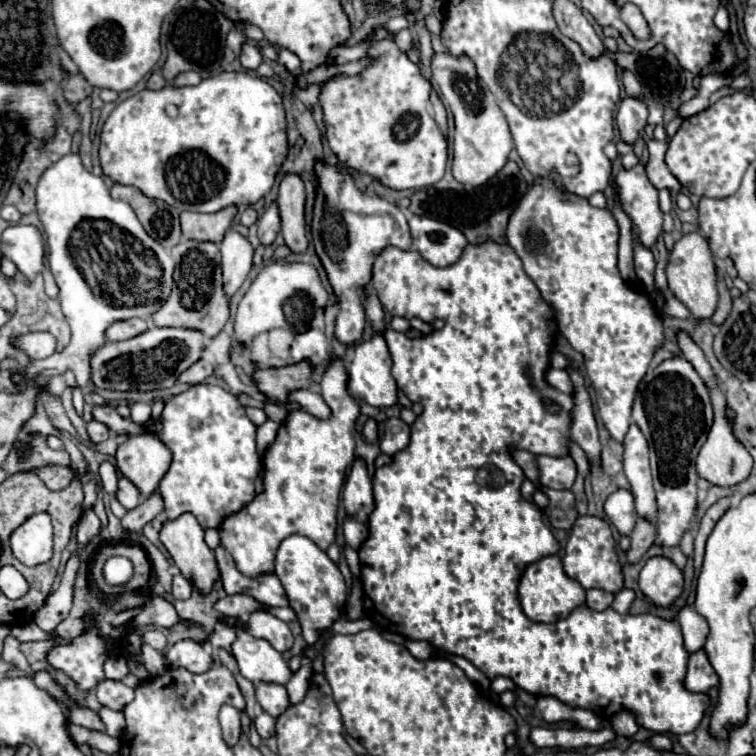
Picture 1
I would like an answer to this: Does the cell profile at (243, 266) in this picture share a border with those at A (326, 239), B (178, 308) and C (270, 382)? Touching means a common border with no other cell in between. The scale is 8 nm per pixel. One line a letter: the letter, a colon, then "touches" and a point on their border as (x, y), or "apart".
A: apart
B: touches (221, 274)
C: apart

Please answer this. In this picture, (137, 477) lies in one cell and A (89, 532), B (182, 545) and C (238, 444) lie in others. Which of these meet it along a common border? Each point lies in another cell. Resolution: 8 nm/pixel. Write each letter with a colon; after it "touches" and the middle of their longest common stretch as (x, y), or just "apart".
A: apart
B: apart
C: touches (171, 458)

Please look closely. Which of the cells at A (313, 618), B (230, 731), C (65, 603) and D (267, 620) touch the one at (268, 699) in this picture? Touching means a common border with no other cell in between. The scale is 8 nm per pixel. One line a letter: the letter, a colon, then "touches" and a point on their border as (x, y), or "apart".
A: apart
B: apart
C: apart
D: apart

